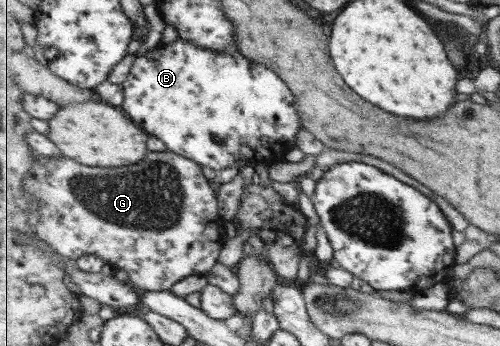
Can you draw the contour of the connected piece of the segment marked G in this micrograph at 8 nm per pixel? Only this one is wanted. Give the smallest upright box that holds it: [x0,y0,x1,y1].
[23,150,226,293]

